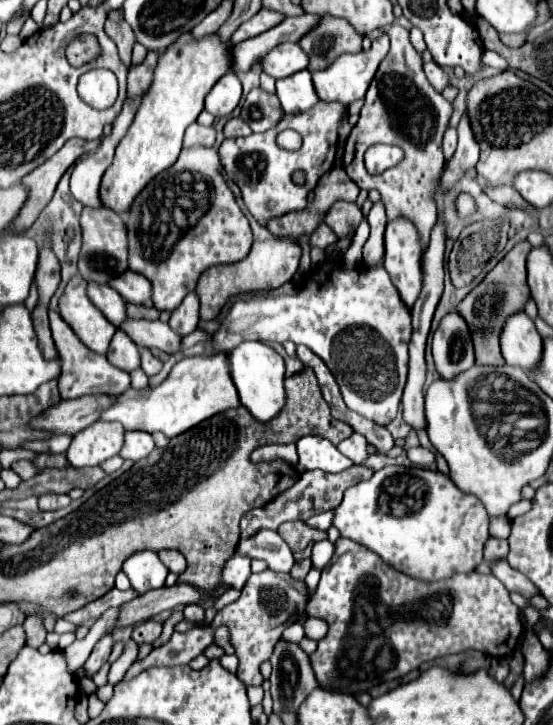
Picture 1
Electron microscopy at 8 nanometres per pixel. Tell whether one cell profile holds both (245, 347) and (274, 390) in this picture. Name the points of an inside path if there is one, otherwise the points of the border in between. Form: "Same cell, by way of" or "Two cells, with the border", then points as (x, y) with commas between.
Same cell, by way of (273, 390)

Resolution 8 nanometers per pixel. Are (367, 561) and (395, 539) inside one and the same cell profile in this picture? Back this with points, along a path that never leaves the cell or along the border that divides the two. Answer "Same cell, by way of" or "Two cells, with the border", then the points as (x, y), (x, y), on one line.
Two cells, with the border (342, 537), (349, 538), (356, 542), (356, 544), (360, 544), (360, 546), (375, 552), (389, 567), (428, 583)

